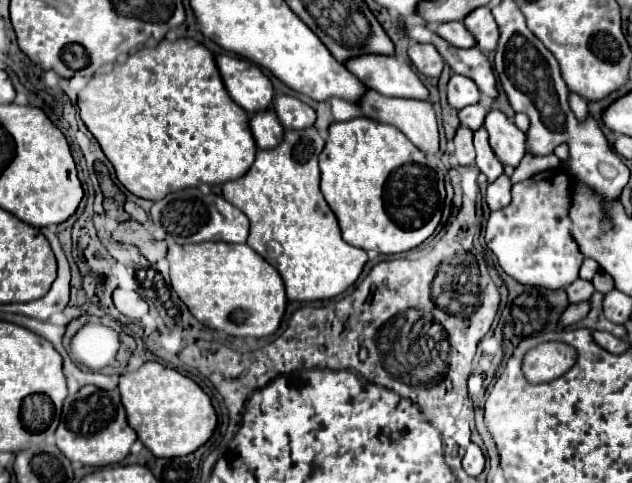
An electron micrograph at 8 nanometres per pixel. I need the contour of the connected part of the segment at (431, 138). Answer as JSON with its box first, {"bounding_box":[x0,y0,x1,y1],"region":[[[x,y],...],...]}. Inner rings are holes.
{"bounding_box":[360,90,438,154],"region":[[[368,90],[366,96],[360,100],[360,110],[366,118],[372,118],[382,124],[390,124],[398,128],[402,134],[406,134],[416,148],[420,148],[424,154],[438,154],[438,120],[434,114],[434,108],[430,102],[422,100],[406,100],[406,98],[386,98],[374,90]]]}

